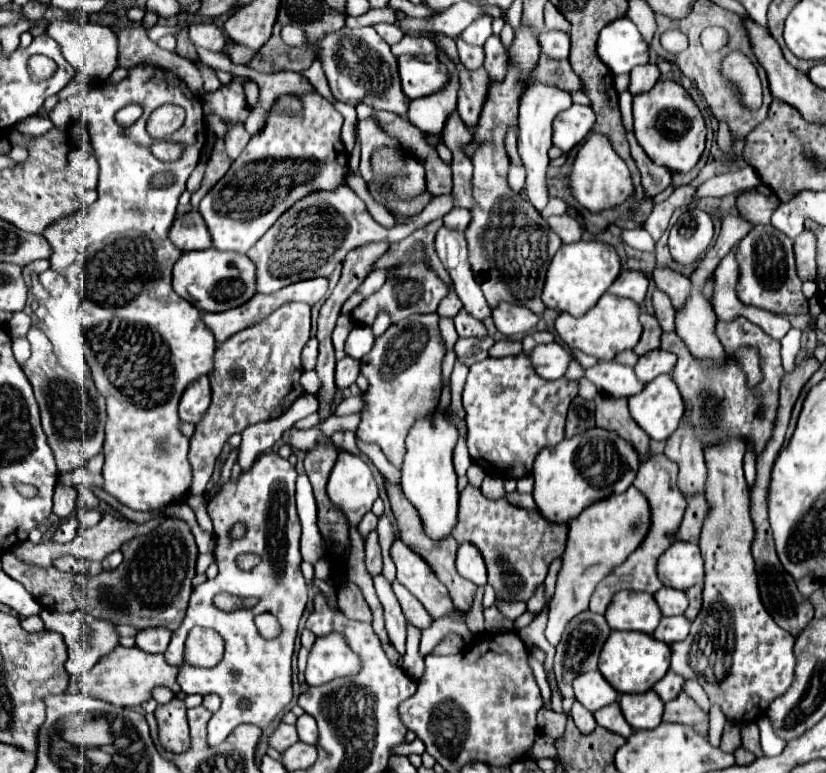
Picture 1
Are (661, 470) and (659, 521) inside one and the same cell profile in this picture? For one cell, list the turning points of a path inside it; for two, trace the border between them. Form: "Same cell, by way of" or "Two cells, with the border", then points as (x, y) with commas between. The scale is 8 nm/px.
Same cell, by way of (664, 496)

